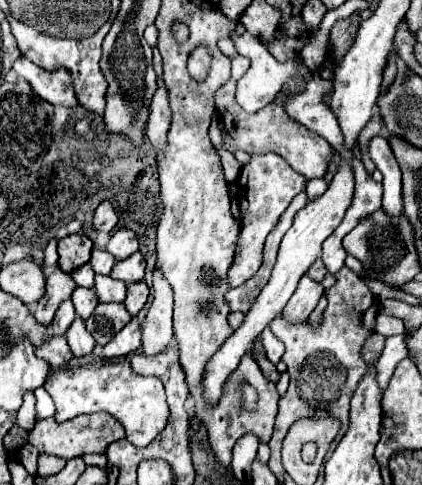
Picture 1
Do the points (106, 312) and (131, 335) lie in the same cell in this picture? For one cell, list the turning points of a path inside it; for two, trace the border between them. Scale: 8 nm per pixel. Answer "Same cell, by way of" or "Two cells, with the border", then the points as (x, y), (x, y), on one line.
Two cells, with the border (100, 348), (102, 346), (107, 345), (109, 341), (112, 341), (119, 334), (119, 331), (122, 331), (125, 328), (125, 325), (132, 321), (132, 317)

